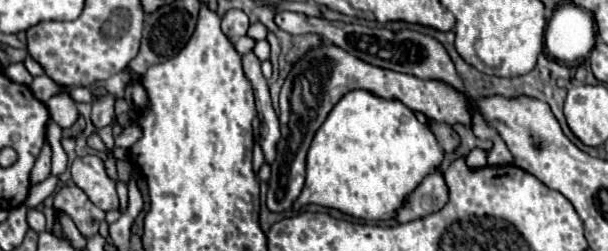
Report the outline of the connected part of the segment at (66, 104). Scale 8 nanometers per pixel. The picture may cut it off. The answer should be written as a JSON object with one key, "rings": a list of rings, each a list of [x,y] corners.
{"rings":[[[57,92],[57,94],[53,94],[45,102],[45,106],[49,108],[51,118],[61,128],[67,128],[67,126],[71,126],[77,120],[77,106],[75,106],[75,100],[71,100],[69,92]]]}

